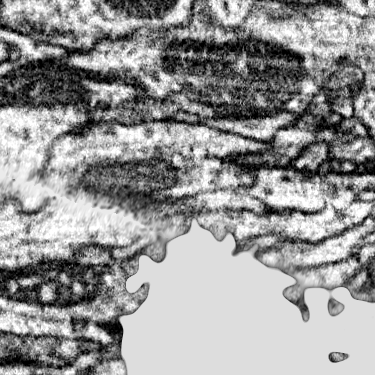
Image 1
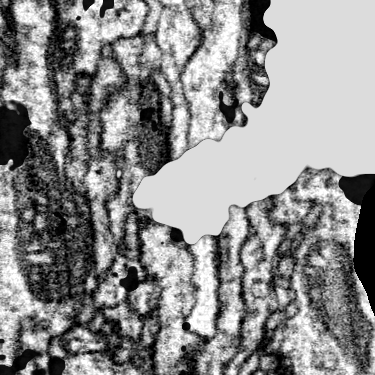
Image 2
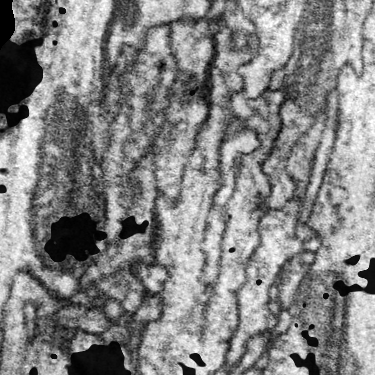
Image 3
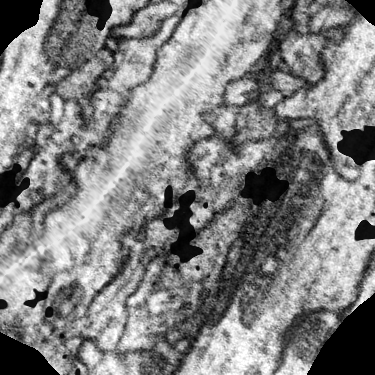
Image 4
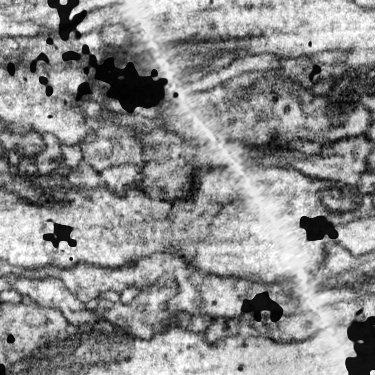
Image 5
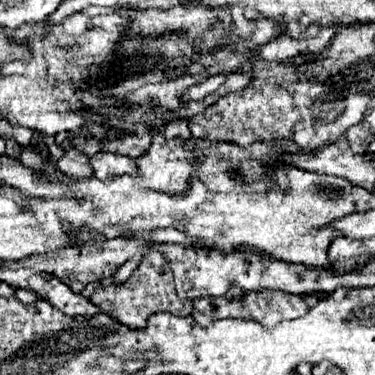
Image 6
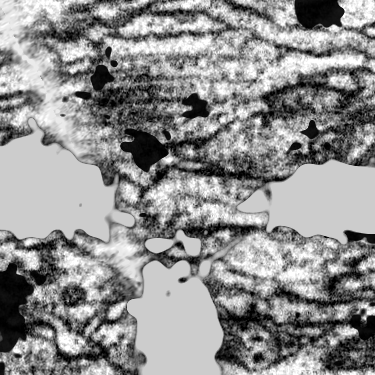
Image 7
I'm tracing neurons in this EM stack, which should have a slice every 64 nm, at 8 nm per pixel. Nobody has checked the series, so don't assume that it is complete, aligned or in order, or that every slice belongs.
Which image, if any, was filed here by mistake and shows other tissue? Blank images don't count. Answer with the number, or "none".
none

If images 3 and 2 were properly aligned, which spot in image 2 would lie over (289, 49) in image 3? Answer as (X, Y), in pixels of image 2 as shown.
(235, 33)

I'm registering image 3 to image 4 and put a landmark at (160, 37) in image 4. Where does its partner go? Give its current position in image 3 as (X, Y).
(238, 338)

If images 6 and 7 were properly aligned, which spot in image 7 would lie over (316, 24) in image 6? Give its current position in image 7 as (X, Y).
(323, 61)

